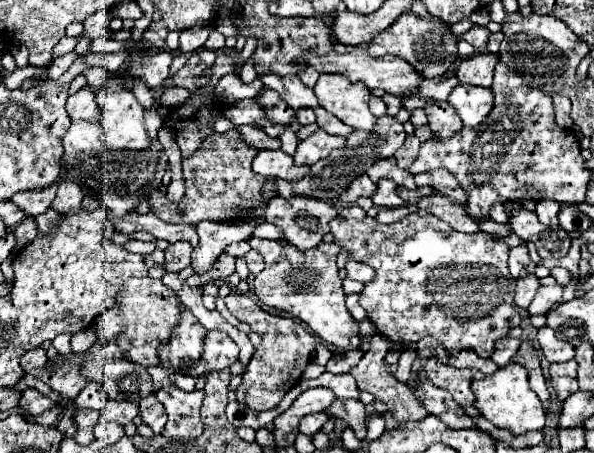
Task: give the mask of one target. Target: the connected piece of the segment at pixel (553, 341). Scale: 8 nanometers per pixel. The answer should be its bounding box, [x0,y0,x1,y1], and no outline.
[538,327,574,361]

